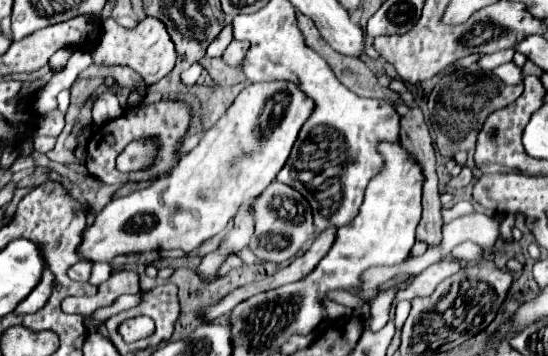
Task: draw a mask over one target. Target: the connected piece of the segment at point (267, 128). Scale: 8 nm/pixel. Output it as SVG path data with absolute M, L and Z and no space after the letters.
M290 82L250 84L240 92L240 96L234 100L228 112L202 136L198 146L192 152L188 152L184 158L180 158L176 168L172 168L166 176L158 178L152 186L138 190L130 196L112 200L104 208L104 212L96 216L94 224L90 224L84 230L84 240L80 244L80 258L92 262L100 260L110 262L112 258L122 254L148 252L158 248L164 250L180 248L184 252L196 250L202 242L210 240L228 226L228 222L236 216L244 200L256 198L276 178L276 174L286 164L290 150L296 142L296 136L302 124L312 114L312 110L314 102Z

